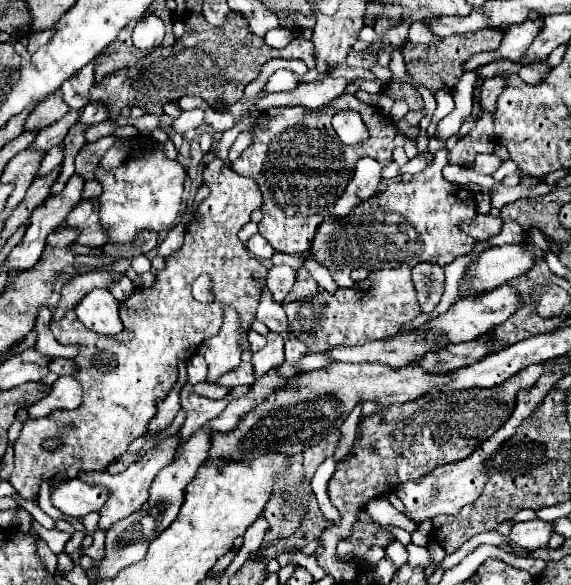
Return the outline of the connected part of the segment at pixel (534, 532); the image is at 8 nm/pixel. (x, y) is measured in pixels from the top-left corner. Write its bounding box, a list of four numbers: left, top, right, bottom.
[509,518,553,550]

